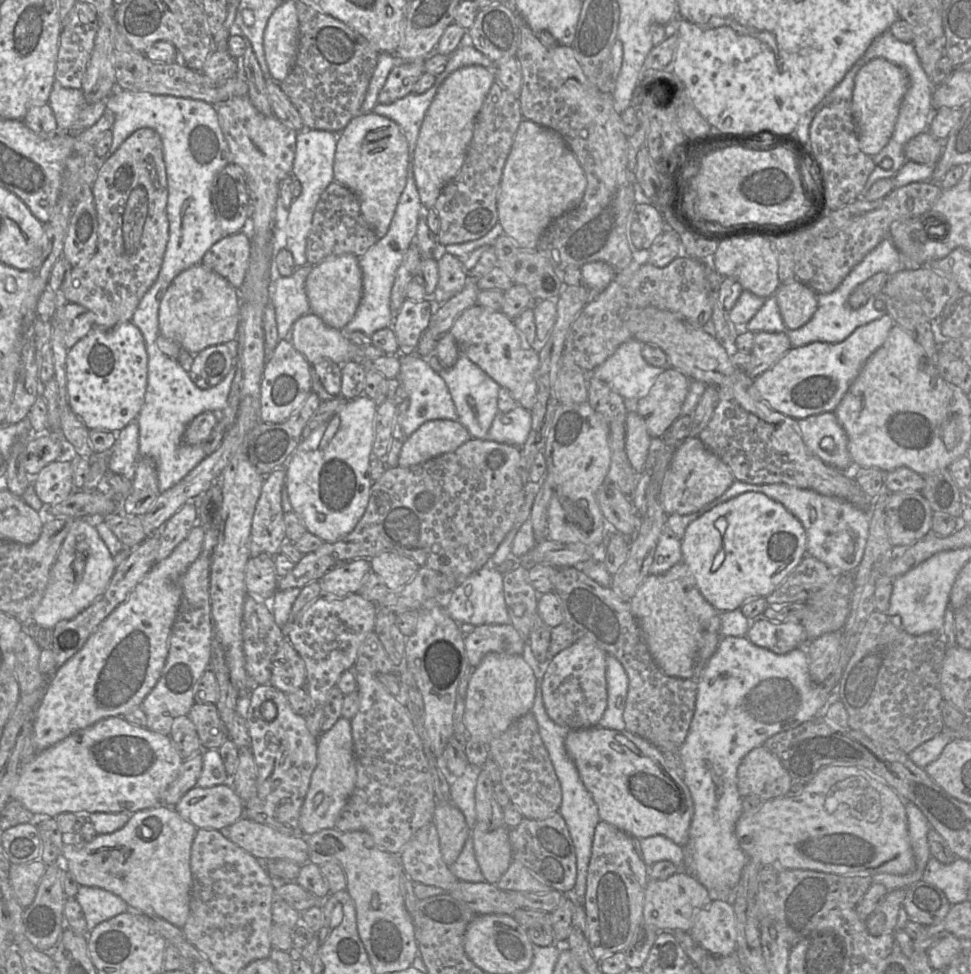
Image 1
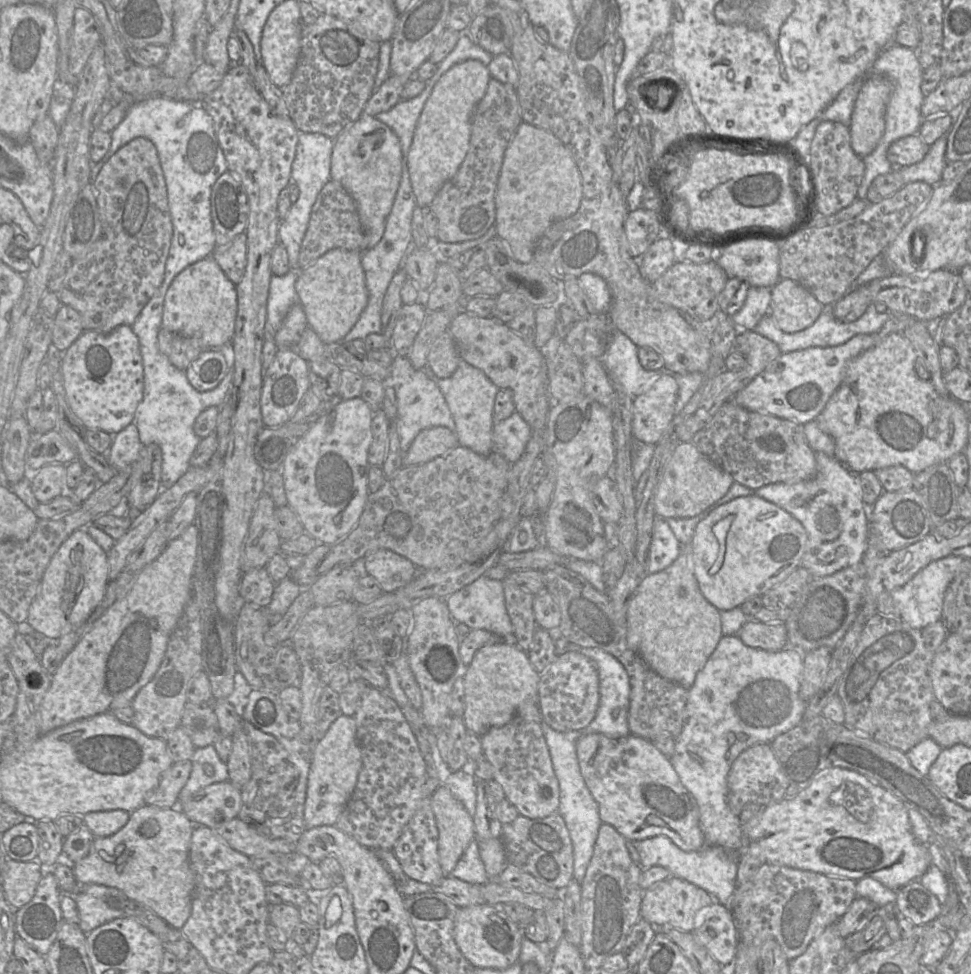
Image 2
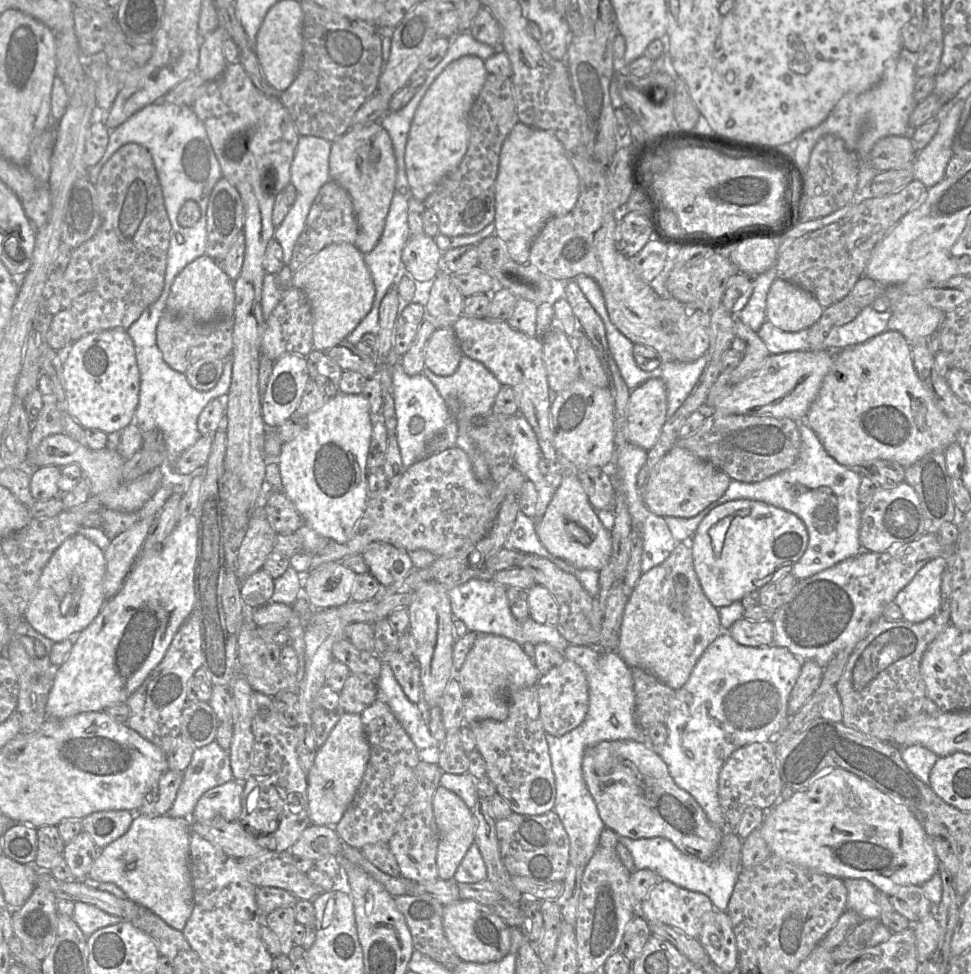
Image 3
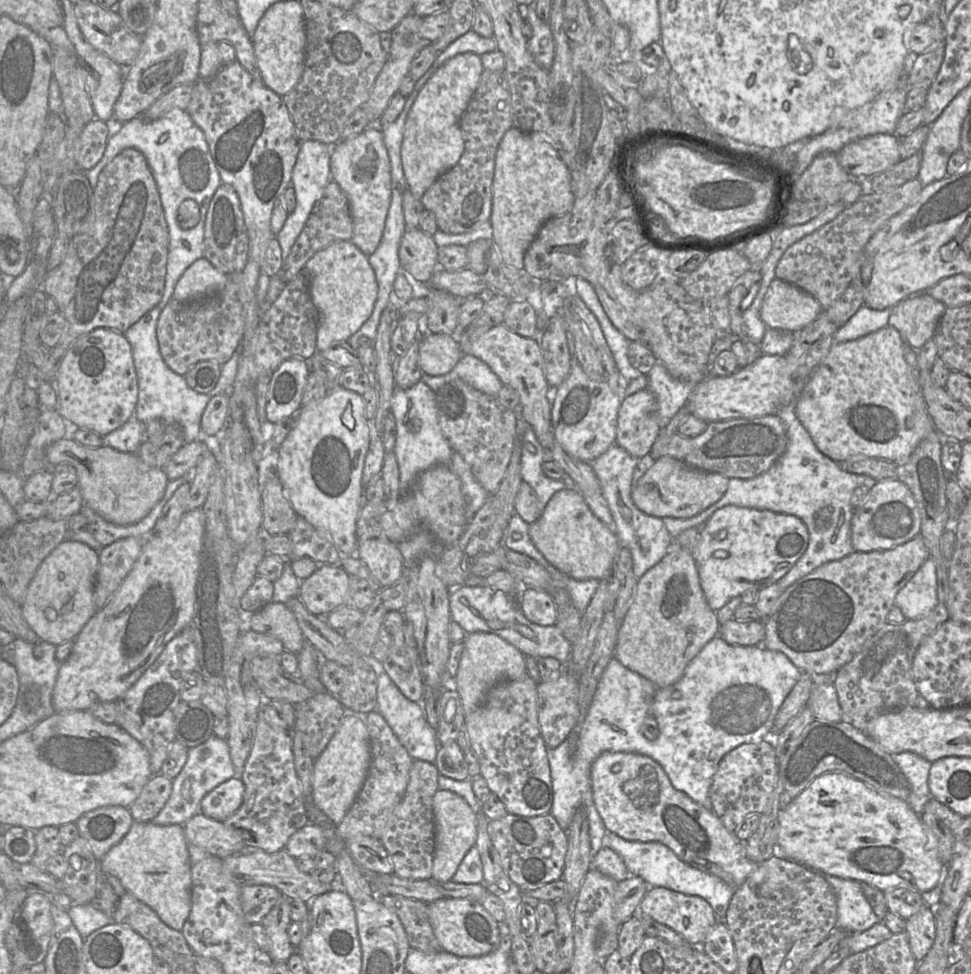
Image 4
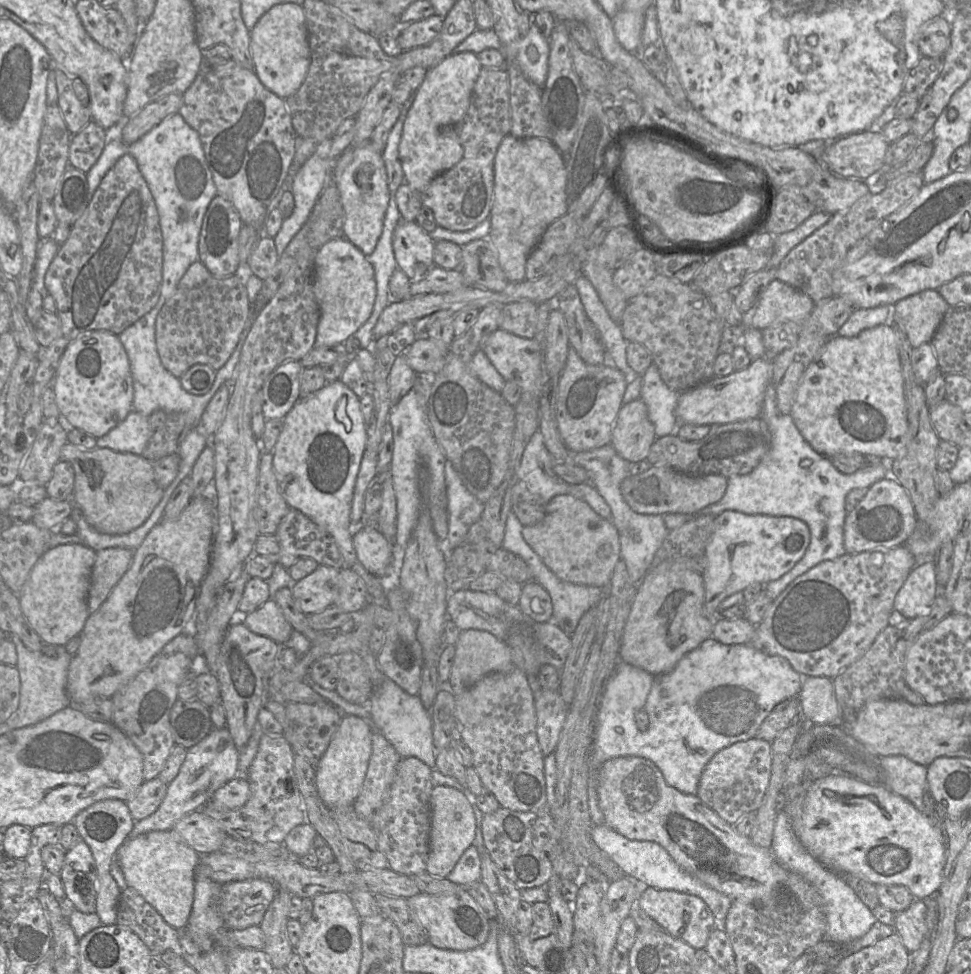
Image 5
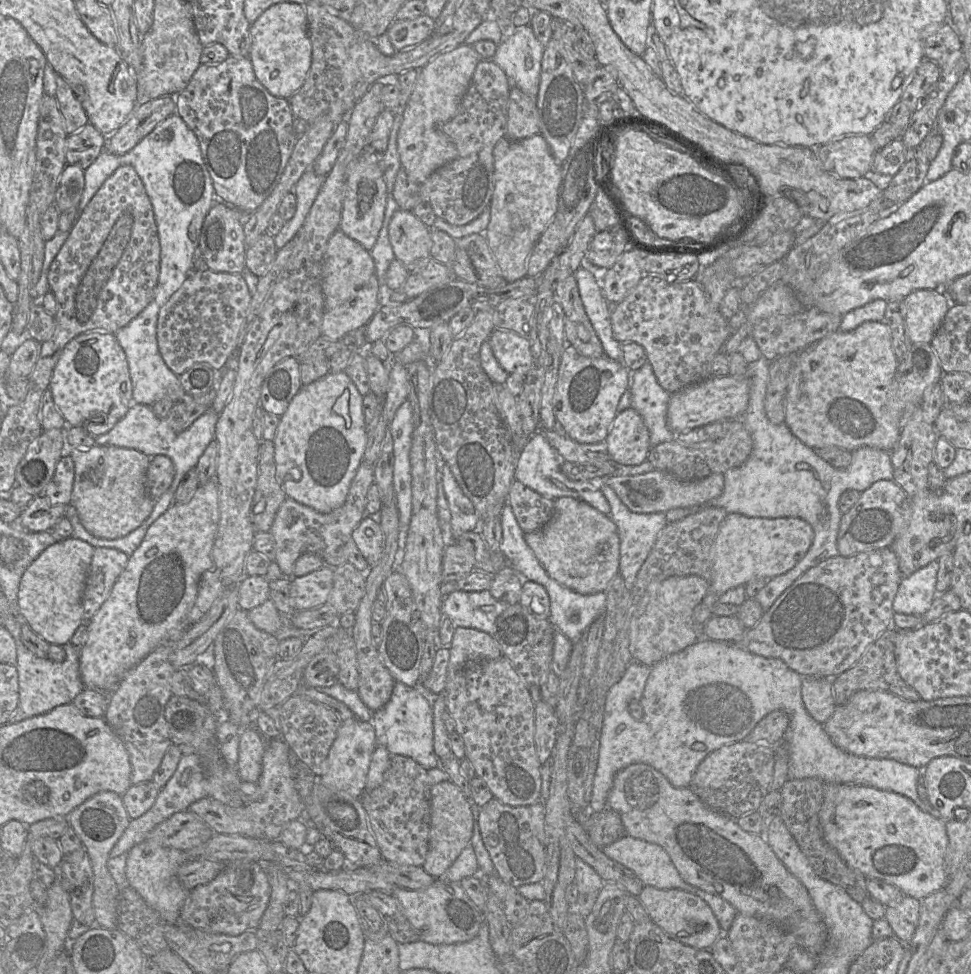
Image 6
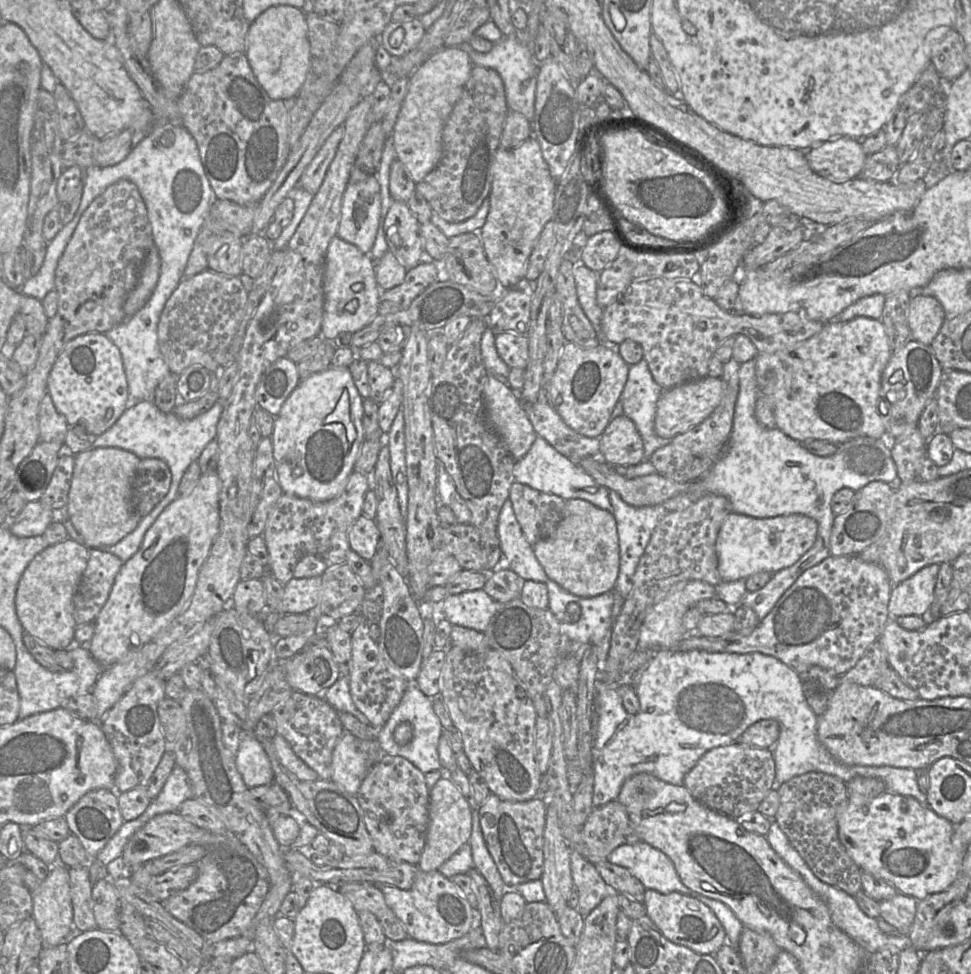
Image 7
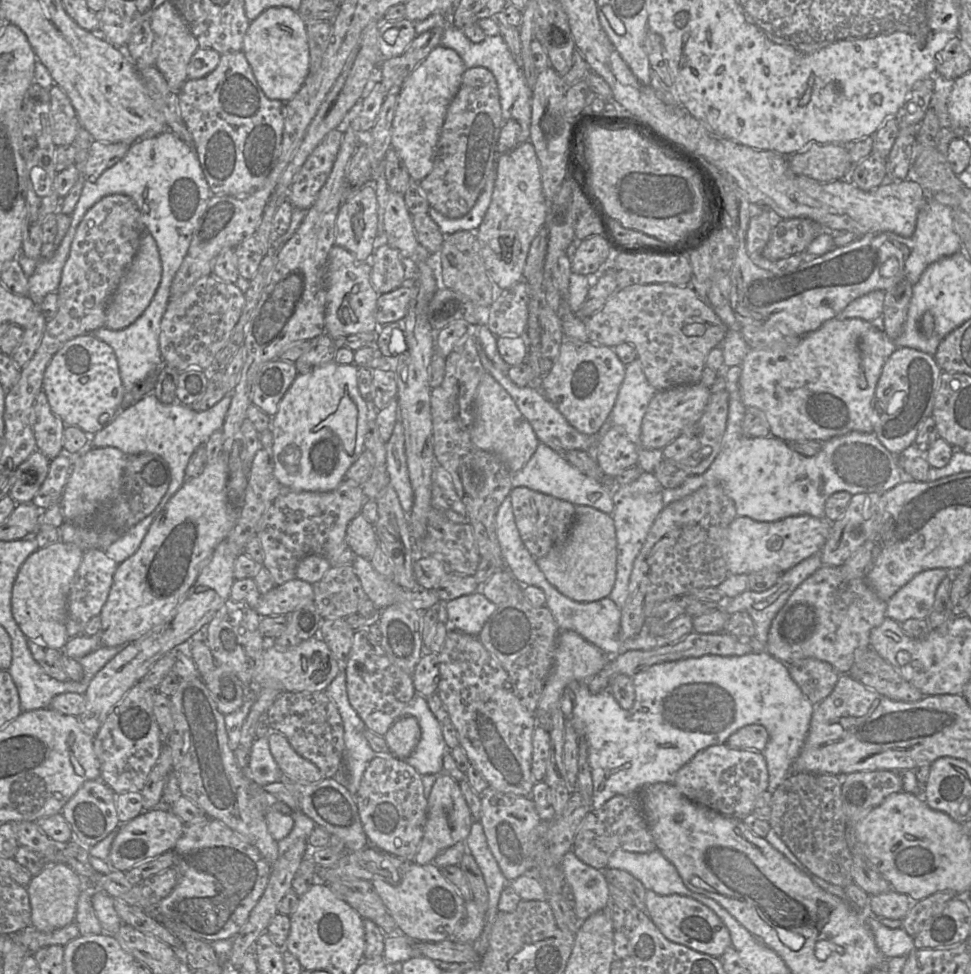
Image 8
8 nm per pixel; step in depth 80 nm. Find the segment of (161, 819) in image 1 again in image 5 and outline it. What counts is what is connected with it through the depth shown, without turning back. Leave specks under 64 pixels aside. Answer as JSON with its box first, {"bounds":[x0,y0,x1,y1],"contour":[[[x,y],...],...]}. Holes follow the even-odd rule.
{"bounds":[118,829,200,930],"contour":[[[173,829],[151,831],[128,838],[118,849],[119,863],[126,884],[137,891],[176,930],[184,930],[194,898],[195,868],[200,855]]]}

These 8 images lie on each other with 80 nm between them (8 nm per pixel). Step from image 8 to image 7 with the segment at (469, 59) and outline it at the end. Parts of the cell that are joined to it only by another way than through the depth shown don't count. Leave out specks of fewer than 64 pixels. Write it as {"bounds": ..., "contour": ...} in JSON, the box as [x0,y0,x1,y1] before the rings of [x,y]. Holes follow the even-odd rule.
{"bounds":[458,19,539,123],"contour":[[[491,19],[480,26],[475,31],[475,35],[491,41],[493,43],[492,49],[487,53],[481,53],[474,50],[469,42],[463,43],[458,47],[462,48],[469,55],[473,65],[491,68],[500,75],[504,84],[508,110],[521,113],[532,123],[535,112],[535,93],[539,63],[535,61],[528,45],[523,44],[517,37],[517,34],[504,36]]]}

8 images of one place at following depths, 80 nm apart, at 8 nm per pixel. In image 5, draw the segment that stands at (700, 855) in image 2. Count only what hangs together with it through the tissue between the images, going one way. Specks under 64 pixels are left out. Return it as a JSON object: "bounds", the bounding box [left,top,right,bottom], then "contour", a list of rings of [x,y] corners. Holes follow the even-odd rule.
{"bounds":[591,824,732,929],"contour":[[[605,824],[593,826],[591,838],[597,847],[607,854],[625,875],[636,879],[639,884],[700,897],[711,910],[716,928],[724,929],[723,924],[732,900],[681,869],[662,846],[652,841],[629,840]]]}

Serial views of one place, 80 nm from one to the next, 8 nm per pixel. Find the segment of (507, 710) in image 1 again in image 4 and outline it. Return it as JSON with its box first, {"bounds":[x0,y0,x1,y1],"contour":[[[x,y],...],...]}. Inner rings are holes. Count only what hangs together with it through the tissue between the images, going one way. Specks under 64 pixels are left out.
{"bounds":[455,633,527,714],"contour":[[[468,633],[463,640],[464,650],[455,676],[465,714],[477,709],[485,700],[489,690],[503,680],[517,680],[527,673],[525,655],[501,637],[486,633]]]}

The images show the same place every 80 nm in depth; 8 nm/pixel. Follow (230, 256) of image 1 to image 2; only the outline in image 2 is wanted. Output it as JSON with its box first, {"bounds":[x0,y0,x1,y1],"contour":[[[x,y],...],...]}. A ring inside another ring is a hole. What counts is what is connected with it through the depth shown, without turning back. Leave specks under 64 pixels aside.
{"bounds":[211,234,247,285],"contour":[[[238,234],[229,244],[218,246],[211,257],[216,261],[228,279],[237,285],[244,274],[247,257],[247,235]]]}

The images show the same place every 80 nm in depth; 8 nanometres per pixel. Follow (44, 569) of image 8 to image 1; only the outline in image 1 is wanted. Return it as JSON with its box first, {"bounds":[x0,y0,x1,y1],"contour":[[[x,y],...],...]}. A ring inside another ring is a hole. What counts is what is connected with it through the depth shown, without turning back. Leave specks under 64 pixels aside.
{"bounds":[32,518,116,629],"contour":[[[74,518],[51,568],[43,598],[32,619],[43,628],[53,629],[62,620],[70,620],[93,604],[107,589],[116,571],[114,557],[100,538],[92,519]]]}

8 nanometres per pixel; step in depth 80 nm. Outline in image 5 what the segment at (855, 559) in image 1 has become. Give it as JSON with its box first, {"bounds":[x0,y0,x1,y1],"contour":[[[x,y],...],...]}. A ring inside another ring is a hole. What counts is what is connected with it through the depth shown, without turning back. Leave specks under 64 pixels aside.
{"bounds":[663,383,890,601],"contour":[[[772,383],[766,388],[760,418],[768,426],[771,445],[759,464],[748,474],[727,478],[726,492],[718,502],[691,514],[665,514],[663,521],[670,531],[700,516],[718,516],[724,511],[733,510],[748,515],[794,517],[805,522],[809,527],[811,539],[804,556],[789,572],[764,586],[764,591],[774,601],[797,577],[824,561],[836,559],[846,553],[846,495],[856,488],[868,489],[875,482],[890,475],[888,463],[881,459],[868,459],[869,462],[864,467],[852,474],[838,471],[827,457],[820,455],[803,438],[791,415],[778,411]]]}

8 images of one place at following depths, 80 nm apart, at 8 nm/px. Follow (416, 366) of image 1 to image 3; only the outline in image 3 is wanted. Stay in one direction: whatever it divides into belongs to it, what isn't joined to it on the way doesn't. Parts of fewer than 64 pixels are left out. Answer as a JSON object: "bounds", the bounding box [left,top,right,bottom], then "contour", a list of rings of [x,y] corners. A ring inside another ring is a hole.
{"bounds":[390,361,457,468],"contour":[[[400,361],[390,367],[390,375],[392,379],[391,394],[394,399],[397,420],[396,438],[404,468],[456,446],[457,422],[437,389],[426,376],[424,374],[407,375]],[[413,417],[420,417],[425,422],[423,431],[417,435],[410,432],[410,422]]]}

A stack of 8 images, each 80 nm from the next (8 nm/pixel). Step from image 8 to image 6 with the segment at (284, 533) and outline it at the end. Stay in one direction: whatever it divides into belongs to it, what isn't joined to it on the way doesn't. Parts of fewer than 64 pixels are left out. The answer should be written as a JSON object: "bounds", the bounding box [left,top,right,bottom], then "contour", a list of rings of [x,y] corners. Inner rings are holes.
{"bounds":[270,463,374,578],"contour":[[[362,463],[354,476],[344,504],[330,513],[319,513],[293,499],[286,498],[279,507],[270,533],[275,541],[275,562],[287,578],[293,577],[296,560],[305,553],[317,555],[331,568],[337,568],[347,562],[345,545],[351,539],[356,526],[366,516],[366,494],[374,483],[374,465]]]}

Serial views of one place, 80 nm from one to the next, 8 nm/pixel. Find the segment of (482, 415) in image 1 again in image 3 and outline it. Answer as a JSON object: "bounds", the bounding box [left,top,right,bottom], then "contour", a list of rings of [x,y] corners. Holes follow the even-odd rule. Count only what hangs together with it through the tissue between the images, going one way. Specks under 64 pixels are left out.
{"bounds":[422,356,502,483],"contour":[[[466,356],[462,357],[458,369],[451,376],[436,376],[426,367],[422,374],[424,374],[434,385],[446,404],[449,399],[459,399],[462,402],[462,408],[460,408],[460,412],[455,418],[458,425],[456,446],[462,449],[469,457],[476,478],[483,483],[492,483],[486,461],[476,444],[467,435],[467,433],[469,422],[473,417],[488,413],[492,410],[496,396],[498,395],[502,385],[482,363],[472,360]]]}

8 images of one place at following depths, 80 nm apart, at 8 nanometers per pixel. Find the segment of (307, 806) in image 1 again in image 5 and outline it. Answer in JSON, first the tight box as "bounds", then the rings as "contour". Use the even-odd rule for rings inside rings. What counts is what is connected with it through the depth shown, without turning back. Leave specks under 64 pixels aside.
{"bounds":[316,714,372,808],"contour":[[[344,714],[332,740],[316,766],[316,788],[329,808],[349,807],[360,793],[372,753],[372,725],[363,718]]]}

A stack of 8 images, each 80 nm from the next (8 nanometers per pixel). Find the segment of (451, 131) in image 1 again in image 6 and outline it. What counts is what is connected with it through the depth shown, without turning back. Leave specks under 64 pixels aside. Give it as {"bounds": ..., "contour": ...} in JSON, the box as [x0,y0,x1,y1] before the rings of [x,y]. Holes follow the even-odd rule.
{"bounds":[397,44,480,185],"contour":[[[461,44],[438,54],[418,72],[397,134],[397,151],[401,166],[418,185],[424,183],[438,168],[457,157],[456,146],[442,132],[442,125],[458,113],[480,59],[472,46]]]}

